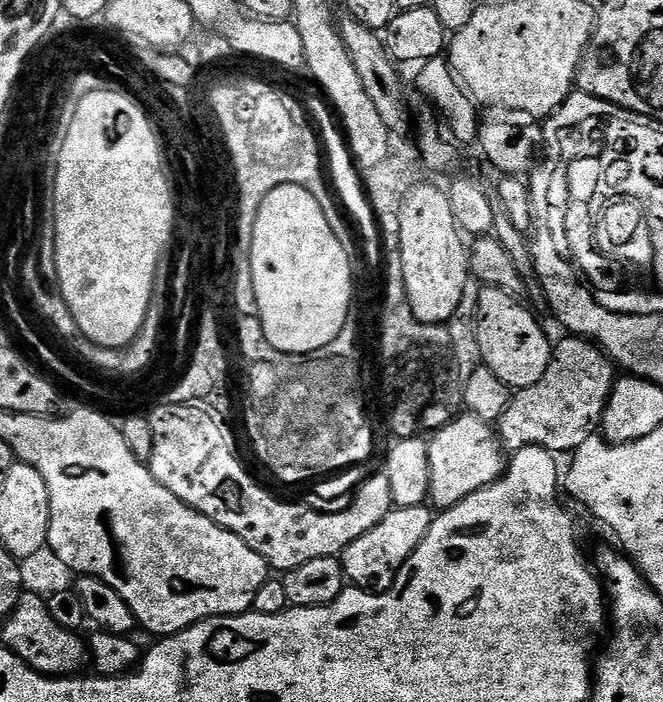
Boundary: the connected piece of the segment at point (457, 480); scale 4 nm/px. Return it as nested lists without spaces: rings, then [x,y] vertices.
[[[471,414],[457,415],[446,426],[436,429],[428,440],[430,490],[428,500],[436,510],[452,508],[470,498],[487,484],[499,480],[506,471],[506,452],[497,429],[489,421]]]

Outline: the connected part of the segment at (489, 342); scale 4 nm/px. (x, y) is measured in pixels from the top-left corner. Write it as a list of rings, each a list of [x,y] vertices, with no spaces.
[[[489,287],[483,291],[480,301],[477,299],[474,304],[478,317],[476,337],[480,343],[479,355],[484,356],[483,363],[513,390],[534,386],[552,361],[553,341],[548,341],[539,322],[516,301],[519,299],[513,293]]]

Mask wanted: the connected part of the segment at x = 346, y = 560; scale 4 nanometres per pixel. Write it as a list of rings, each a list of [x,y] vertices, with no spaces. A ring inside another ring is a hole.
[[[424,504],[410,506],[409,508],[393,507],[392,512],[386,514],[386,518],[382,518],[382,522],[378,522],[378,526],[374,526],[374,530],[370,530],[370,534],[362,534],[362,538],[358,538],[358,542],[350,542],[350,546],[346,546],[346,550],[342,553],[345,577],[355,587],[363,588],[365,592],[373,594],[389,592],[394,586],[400,567],[408,561],[410,554],[414,554],[416,547],[426,538],[433,519],[433,509]]]

